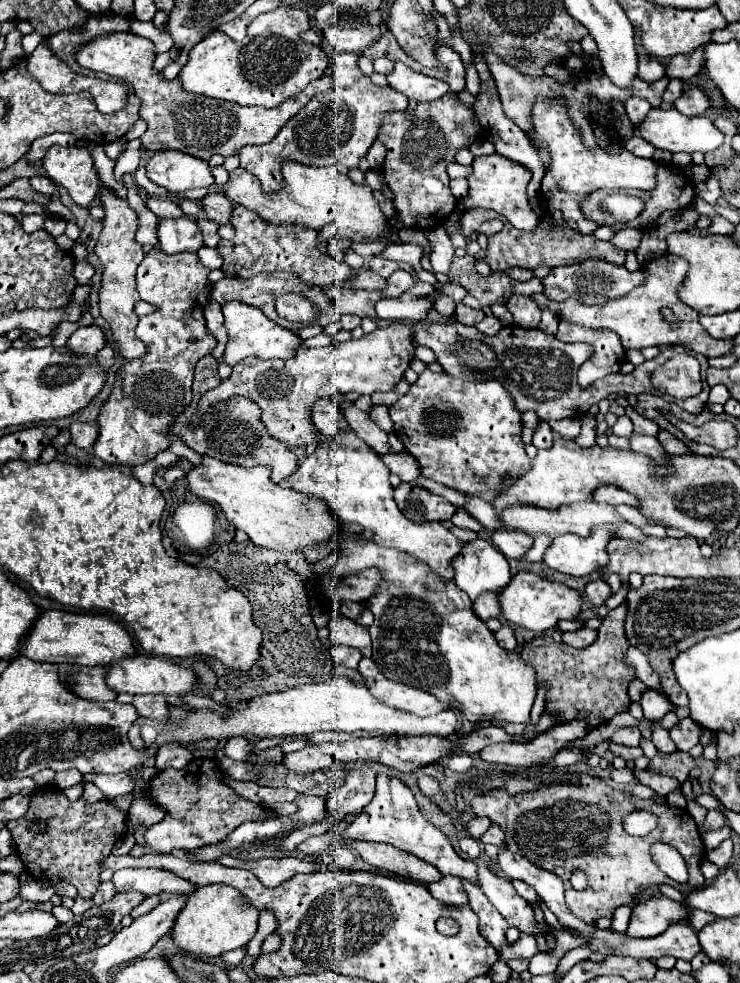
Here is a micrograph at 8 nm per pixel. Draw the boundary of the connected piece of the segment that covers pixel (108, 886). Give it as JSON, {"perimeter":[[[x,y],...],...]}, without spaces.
{"perimeter":[[[110,880],[110,882],[102,882],[100,884],[100,888],[98,888],[98,892],[94,894],[94,906],[98,906],[98,904],[104,904],[106,900],[110,900],[112,896],[116,894],[116,886],[114,886],[114,882]]]}

